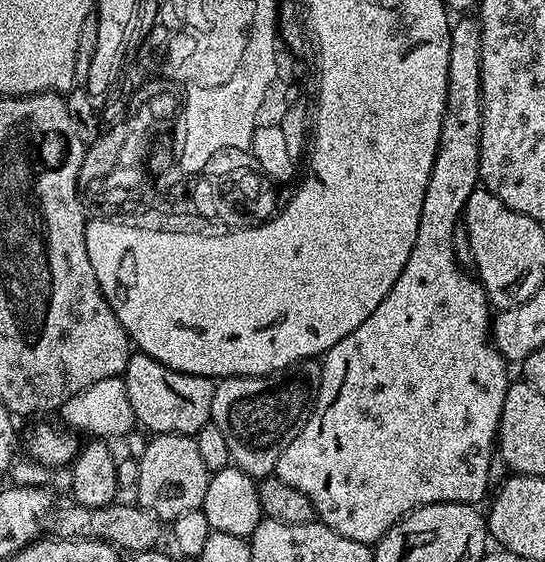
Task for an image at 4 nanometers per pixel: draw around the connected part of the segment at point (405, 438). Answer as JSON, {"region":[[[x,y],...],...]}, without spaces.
{"region":[[[462,16],[453,23],[450,28],[450,51],[448,52],[448,88],[446,89],[446,103],[444,104],[444,116],[440,124],[440,140],[436,160],[432,164],[432,172],[428,180],[428,188],[424,192],[424,204],[420,208],[420,220],[416,228],[416,244],[412,244],[412,252],[408,256],[408,264],[404,264],[404,272],[392,284],[388,296],[376,304],[376,312],[360,324],[344,340],[340,340],[331,350],[327,350],[322,363],[322,383],[318,389],[318,399],[314,402],[314,410],[310,418],[304,424],[300,436],[284,448],[280,455],[276,476],[284,480],[284,484],[292,484],[292,488],[300,488],[308,500],[312,500],[317,521],[323,526],[332,528],[340,536],[348,540],[356,540],[373,544],[379,542],[392,528],[392,524],[400,521],[405,514],[412,513],[416,508],[436,504],[437,502],[465,502],[478,504],[482,497],[487,497],[490,486],[490,457],[496,454],[496,439],[498,425],[500,424],[500,412],[504,408],[504,396],[508,392],[512,378],[506,375],[508,363],[502,353],[495,348],[490,336],[492,325],[492,310],[486,301],[486,293],[482,283],[473,273],[467,272],[459,266],[454,255],[454,229],[460,224],[466,209],[468,196],[479,185],[478,157],[480,156],[480,124],[482,123],[482,97],[480,96],[480,36],[482,28],[478,24],[477,17]]]}

